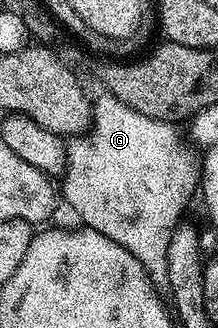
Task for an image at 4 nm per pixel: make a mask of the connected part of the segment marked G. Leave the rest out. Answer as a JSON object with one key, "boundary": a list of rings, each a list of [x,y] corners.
{"boundary":[[[102,94],[93,105],[93,128],[68,144],[68,168],[61,193],[86,228],[113,239],[146,269],[150,281],[161,291],[168,283],[167,249],[182,215],[201,185],[200,166],[183,155],[174,124],[153,120],[125,106],[111,94]]]}

